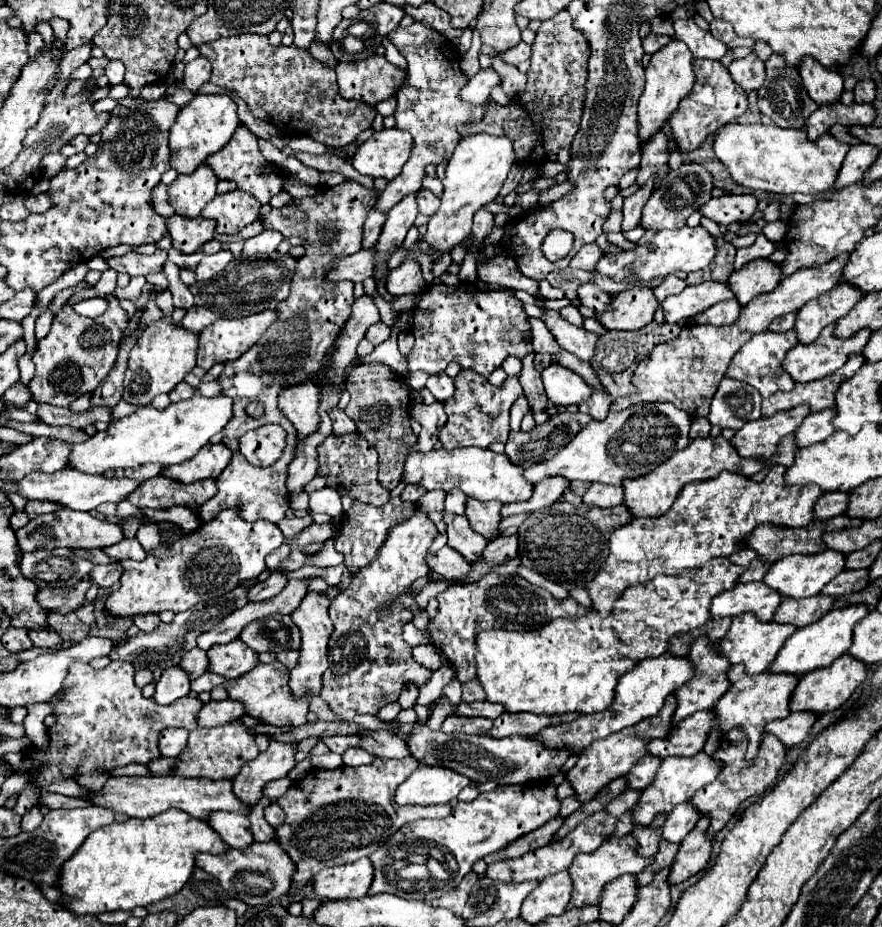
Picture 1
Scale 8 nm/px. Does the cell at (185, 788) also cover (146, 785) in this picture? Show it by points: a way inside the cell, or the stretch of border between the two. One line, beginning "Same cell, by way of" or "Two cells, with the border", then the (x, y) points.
Same cell, by way of (166, 792)

